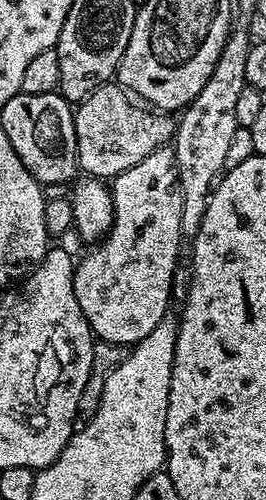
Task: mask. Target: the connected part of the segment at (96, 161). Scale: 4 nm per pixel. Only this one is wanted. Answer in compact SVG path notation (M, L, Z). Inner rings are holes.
M116 82L99 86L86 100L80 101L73 121L77 166L89 178L112 178L123 174L123 170L131 170L131 166L143 162L147 154L166 147L175 136L175 124L168 115L134 102L130 93Z

